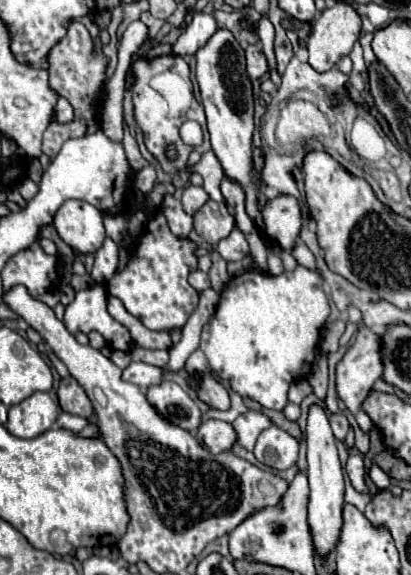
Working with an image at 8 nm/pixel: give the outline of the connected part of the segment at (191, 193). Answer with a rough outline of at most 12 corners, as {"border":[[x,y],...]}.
{"border":[[194,185],[184,187],[182,207],[194,215],[206,201],[208,193]]}

